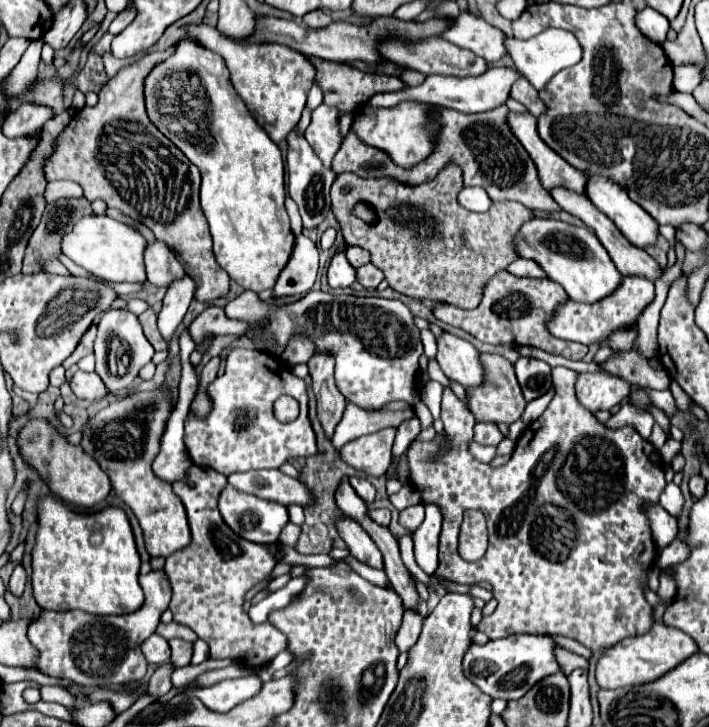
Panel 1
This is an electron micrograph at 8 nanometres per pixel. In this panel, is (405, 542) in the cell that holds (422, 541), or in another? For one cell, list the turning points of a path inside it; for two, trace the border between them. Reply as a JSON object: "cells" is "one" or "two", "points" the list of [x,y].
{"cells":"two","points":[[410,534],[411,538],[413,539],[413,548],[415,548],[415,560],[417,561],[419,568],[422,568],[423,572],[429,575]]}

